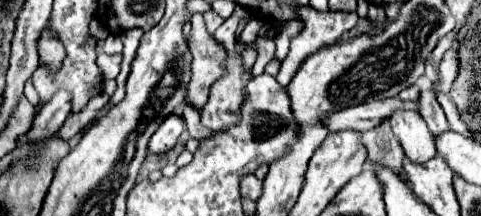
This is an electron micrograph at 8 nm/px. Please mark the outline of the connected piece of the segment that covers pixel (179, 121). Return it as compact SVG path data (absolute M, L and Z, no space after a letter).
M169 114L159 130L149 140L149 152L153 154L165 154L175 146L181 132L185 130L185 118L181 114Z

